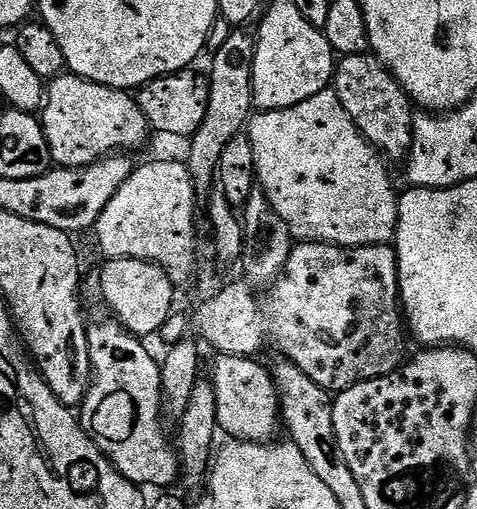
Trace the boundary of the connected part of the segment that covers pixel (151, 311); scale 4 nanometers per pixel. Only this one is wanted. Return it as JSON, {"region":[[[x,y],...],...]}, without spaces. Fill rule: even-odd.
{"region":[[[107,259],[104,264],[99,271],[99,291],[111,306],[115,314],[112,316],[133,335],[148,337],[159,333],[173,314],[171,302],[175,299],[176,284],[171,276],[160,269],[158,263],[146,263],[140,259]]]}

